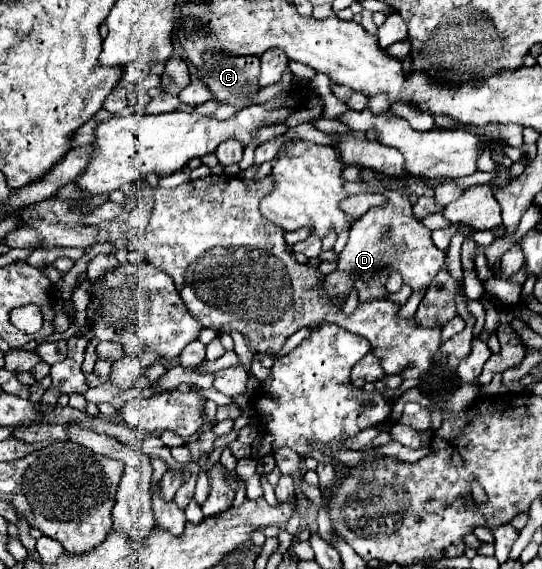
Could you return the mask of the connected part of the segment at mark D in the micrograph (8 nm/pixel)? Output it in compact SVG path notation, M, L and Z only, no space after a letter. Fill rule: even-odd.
M361 168L359 180L367 186L367 192L383 194L387 202L379 208L371 208L363 218L355 220L355 224L351 226L349 242L337 260L337 270L325 278L325 286L329 288L329 292L337 292L337 296L347 298L351 288L355 286L359 290L359 300L383 298L385 282L393 272L399 272L403 276L403 282L409 284L413 290L421 290L423 286L431 284L431 280L443 268L447 254L433 244L431 230L427 230L419 220L413 218L409 196L387 188L379 172L369 168ZM387 230L391 232L389 238L381 238Z

